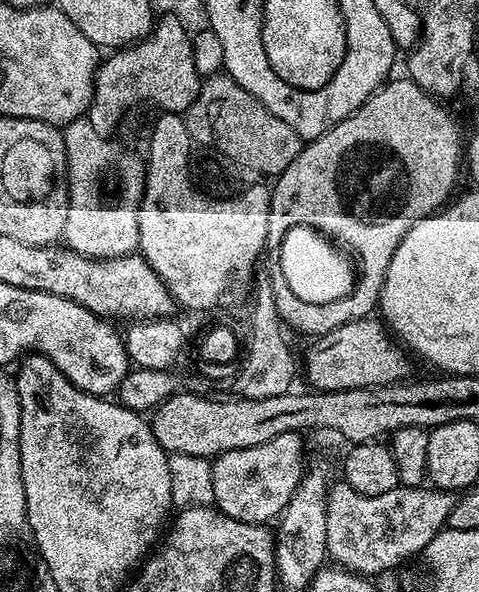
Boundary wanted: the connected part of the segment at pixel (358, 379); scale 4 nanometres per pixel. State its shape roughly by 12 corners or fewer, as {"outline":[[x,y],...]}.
{"outline":[[372,316],[310,345],[315,391],[407,377],[409,355]]}

